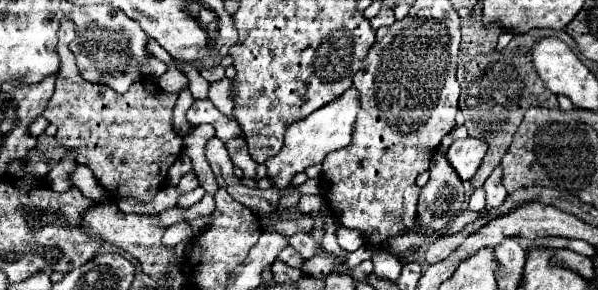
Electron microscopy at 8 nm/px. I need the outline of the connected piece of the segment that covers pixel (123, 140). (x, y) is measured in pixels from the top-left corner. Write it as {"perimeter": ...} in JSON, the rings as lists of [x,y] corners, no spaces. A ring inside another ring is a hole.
{"perimeter":[[[61,20],[59,24],[59,56],[61,56],[61,72],[57,74],[55,82],[55,94],[43,112],[43,116],[57,126],[57,144],[75,150],[77,152],[77,162],[83,166],[89,166],[97,182],[115,198],[137,198],[141,202],[149,202],[155,196],[155,190],[165,186],[167,180],[167,170],[169,166],[177,160],[177,156],[183,150],[183,140],[179,134],[175,134],[171,126],[171,116],[173,116],[173,106],[177,102],[177,94],[167,94],[159,90],[155,96],[151,96],[145,88],[143,82],[135,82],[127,94],[117,94],[115,90],[103,86],[103,84],[89,84],[79,76],[79,70],[75,66],[75,56],[69,52],[69,42],[75,38],[71,20]]]}

